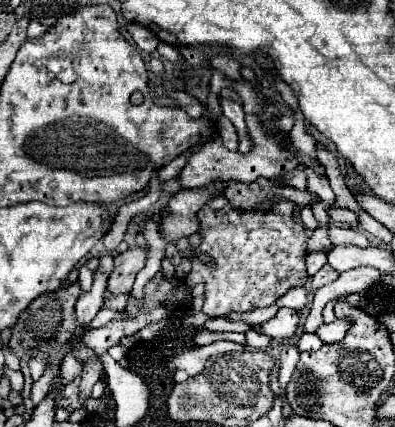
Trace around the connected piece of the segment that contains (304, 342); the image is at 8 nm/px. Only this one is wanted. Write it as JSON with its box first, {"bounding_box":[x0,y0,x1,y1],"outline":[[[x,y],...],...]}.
{"bounding_box":[299,334,323,350],"outline":[[[303,334],[299,340],[299,350],[319,350],[323,346],[321,338],[317,334]]]}

